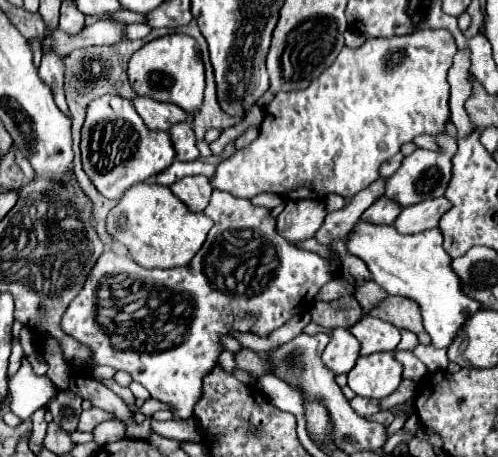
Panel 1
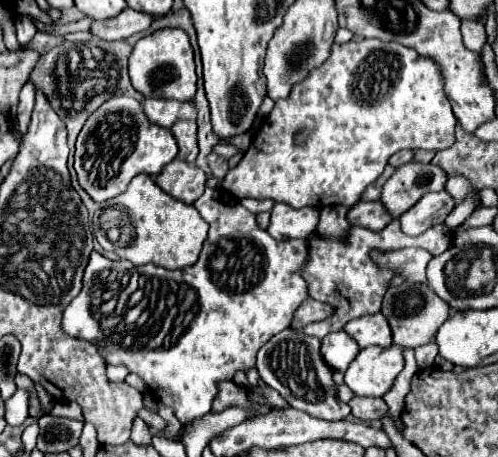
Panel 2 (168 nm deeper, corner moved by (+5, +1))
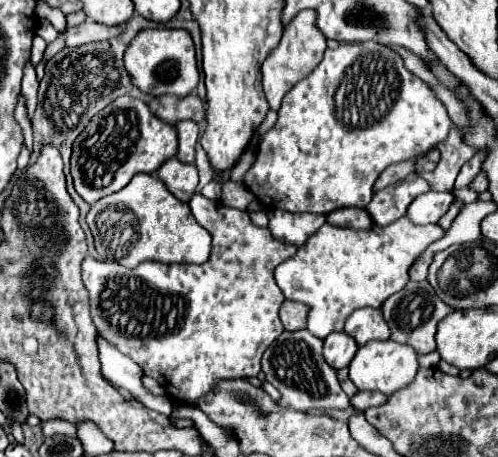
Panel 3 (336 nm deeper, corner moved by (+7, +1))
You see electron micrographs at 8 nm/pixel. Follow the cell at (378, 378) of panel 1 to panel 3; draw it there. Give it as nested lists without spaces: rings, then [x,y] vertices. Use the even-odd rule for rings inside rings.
[[[391,339],[369,341],[367,345],[359,347],[357,355],[349,365],[349,379],[359,391],[381,391],[385,395],[391,395],[393,391],[399,391],[401,387],[409,385],[415,373],[417,373],[417,353],[413,351],[413,347],[395,343]]]

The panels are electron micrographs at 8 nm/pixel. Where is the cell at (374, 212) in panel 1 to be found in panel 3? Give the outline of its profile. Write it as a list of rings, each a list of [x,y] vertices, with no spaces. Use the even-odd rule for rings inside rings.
[[[341,207],[327,215],[327,223],[337,227],[351,227],[351,229],[371,229],[373,221],[365,209],[359,207]]]

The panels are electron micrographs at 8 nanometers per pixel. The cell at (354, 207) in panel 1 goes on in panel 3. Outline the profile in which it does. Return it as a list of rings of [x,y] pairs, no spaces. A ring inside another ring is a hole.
[[[413,161],[393,163],[393,165],[389,165],[389,167],[379,175],[379,179],[375,181],[375,187],[373,187],[373,189],[379,191],[379,189],[383,189],[383,187],[387,187],[387,185],[393,185],[393,183],[405,179],[409,173],[413,173]]]

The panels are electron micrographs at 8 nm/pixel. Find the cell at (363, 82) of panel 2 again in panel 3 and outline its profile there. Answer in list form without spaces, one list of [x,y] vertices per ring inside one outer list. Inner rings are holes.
[[[365,41],[365,43],[341,43],[337,49],[327,49],[321,63],[301,81],[297,83],[283,99],[281,109],[279,109],[279,119],[275,123],[273,129],[269,129],[259,145],[259,153],[255,163],[251,165],[251,169],[245,175],[245,187],[263,203],[263,207],[273,207],[273,209],[283,209],[283,211],[307,211],[307,213],[319,213],[319,215],[327,215],[339,207],[367,207],[369,199],[373,197],[373,183],[375,179],[381,175],[381,171],[385,167],[389,167],[391,163],[399,163],[399,161],[409,161],[415,159],[417,155],[427,153],[429,149],[437,147],[439,143],[443,143],[449,137],[449,131],[453,127],[453,121],[447,115],[445,105],[437,99],[435,91],[421,81],[417,75],[413,75],[411,71],[407,71],[403,57],[385,47],[379,45],[375,41]]]

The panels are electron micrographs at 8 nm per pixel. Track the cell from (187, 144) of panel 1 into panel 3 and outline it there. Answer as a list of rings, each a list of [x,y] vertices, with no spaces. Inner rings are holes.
[[[179,121],[175,125],[175,129],[179,135],[177,159],[183,163],[193,163],[195,161],[195,143],[199,137],[199,125],[195,121]]]

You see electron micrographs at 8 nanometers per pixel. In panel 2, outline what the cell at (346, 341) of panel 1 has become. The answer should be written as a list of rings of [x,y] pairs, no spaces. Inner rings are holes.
[[[345,331],[329,333],[321,341],[321,355],[327,361],[327,365],[333,367],[335,371],[345,373],[357,353],[359,353],[359,345]]]

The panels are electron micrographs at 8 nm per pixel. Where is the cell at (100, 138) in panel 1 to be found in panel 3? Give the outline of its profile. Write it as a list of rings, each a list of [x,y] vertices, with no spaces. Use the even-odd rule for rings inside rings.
[[[129,95],[117,97],[99,111],[85,131],[73,141],[71,177],[75,191],[93,205],[105,195],[123,189],[137,173],[155,173],[167,159],[177,153],[177,131],[173,125],[157,119],[151,109]]]

